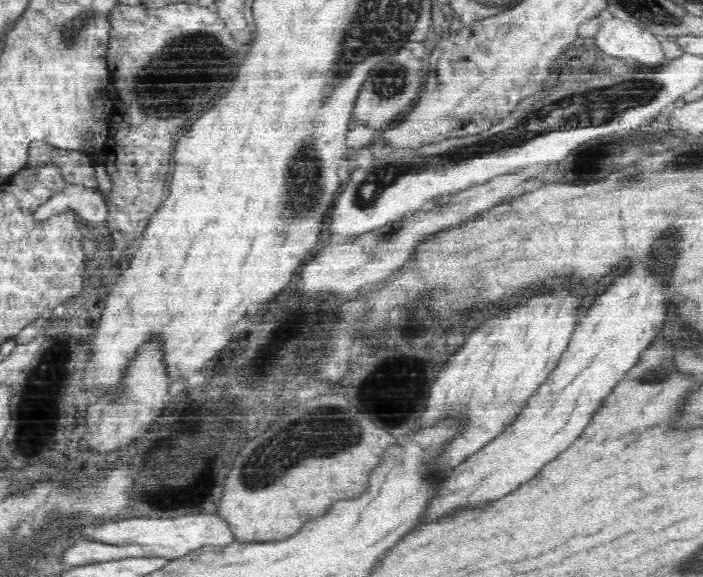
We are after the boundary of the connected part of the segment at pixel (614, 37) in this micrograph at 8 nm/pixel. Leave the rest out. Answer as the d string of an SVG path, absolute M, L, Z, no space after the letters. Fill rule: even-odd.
M613 18L602 24L595 38L598 47L612 56L630 56L646 66L664 66L668 58L658 36L644 26Z

